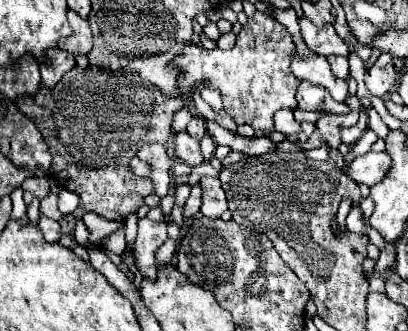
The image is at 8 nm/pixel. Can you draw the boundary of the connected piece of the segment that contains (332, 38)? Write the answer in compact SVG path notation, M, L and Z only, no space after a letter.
M300 16L298 24L302 28L302 38L310 50L324 54L324 56L330 56L330 54L348 56L350 54L350 48L342 42L342 38L336 34L332 24L324 24L322 28L318 28L306 16Z

